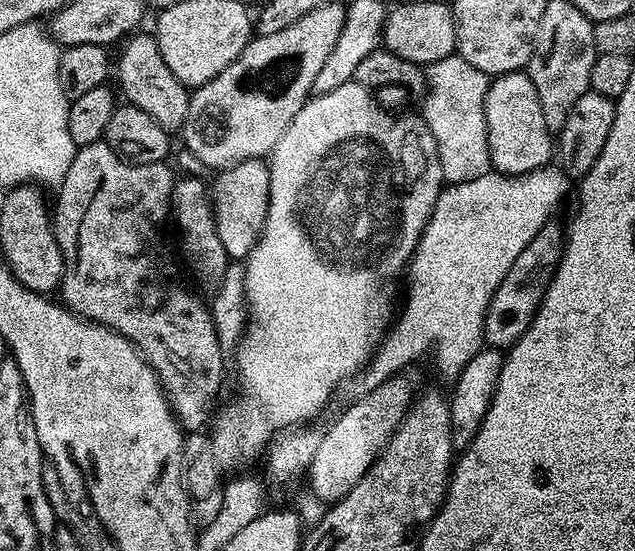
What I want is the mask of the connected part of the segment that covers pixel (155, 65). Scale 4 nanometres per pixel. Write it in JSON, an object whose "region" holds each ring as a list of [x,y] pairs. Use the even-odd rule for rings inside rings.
{"region":[[[134,33],[120,43],[121,55],[115,58],[115,78],[125,93],[124,101],[130,106],[139,108],[159,124],[159,128],[170,132],[180,131],[187,120],[187,108],[191,97],[190,87],[184,86],[167,68],[167,60],[163,60],[163,52],[159,52],[159,44],[152,33]]]}

